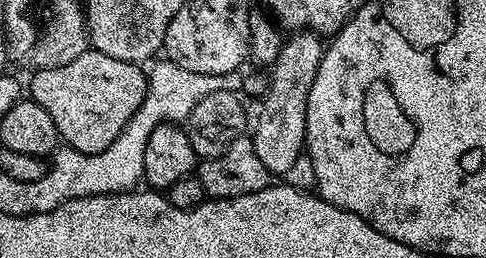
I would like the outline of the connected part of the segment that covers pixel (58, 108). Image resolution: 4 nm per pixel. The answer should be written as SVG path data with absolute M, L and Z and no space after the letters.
M87 50L80 54L80 58L68 62L68 66L56 66L55 68L40 68L33 74L28 84L29 99L34 100L44 110L52 122L56 122L56 130L59 137L69 147L80 150L84 154L100 154L100 150L108 150L112 142L116 142L118 135L128 126L128 122L140 110L148 91L148 76L141 72L135 62L124 62L120 58L108 58L108 54Z

